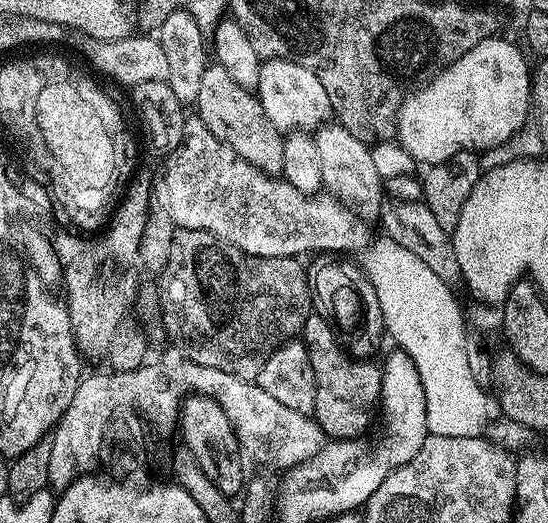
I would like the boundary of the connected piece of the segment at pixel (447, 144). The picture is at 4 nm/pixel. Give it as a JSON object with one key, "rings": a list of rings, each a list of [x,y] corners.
{"rings":[[[501,37],[484,38],[401,103],[395,138],[414,163],[422,162],[422,167],[428,168],[455,156],[455,152],[487,151],[526,125],[531,110],[531,66],[525,63],[520,45]]]}

